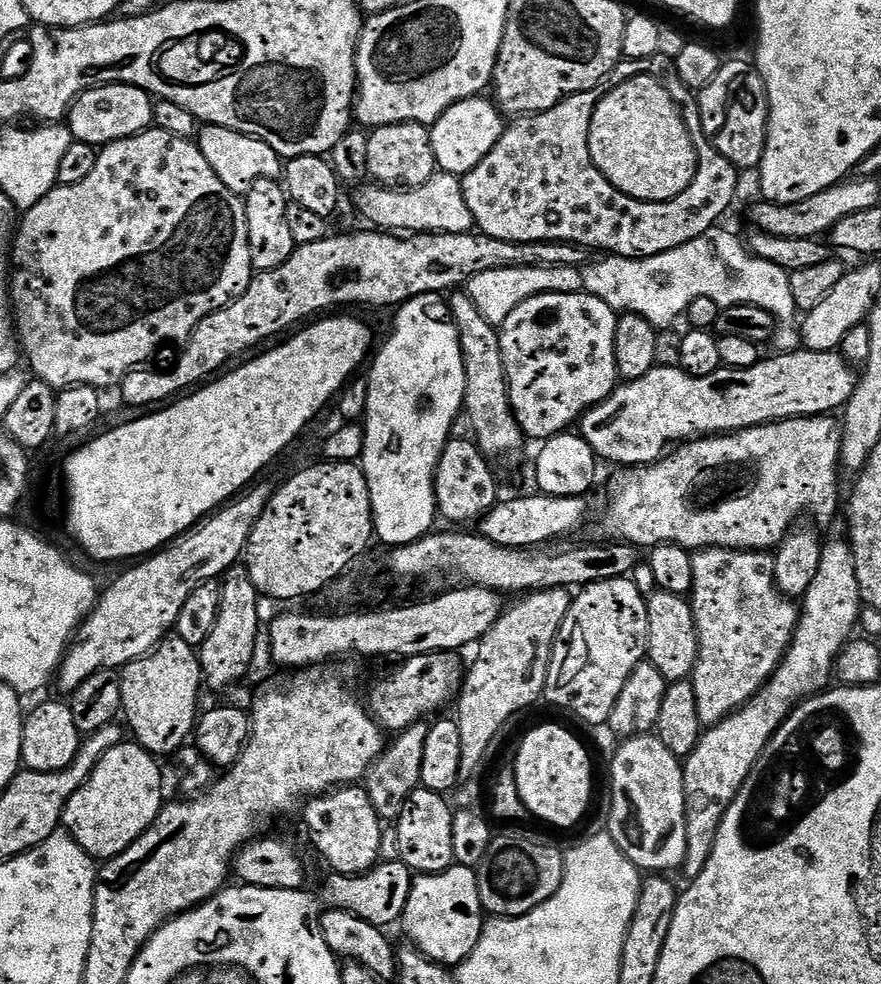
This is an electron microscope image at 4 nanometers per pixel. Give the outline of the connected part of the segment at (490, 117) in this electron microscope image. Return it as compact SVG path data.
M483 95L472 96L468 100L450 106L430 126L433 154L439 171L445 174L453 172L456 178L463 178L467 172L474 170L490 150L500 141L500 135L506 127L505 117L491 99Z

